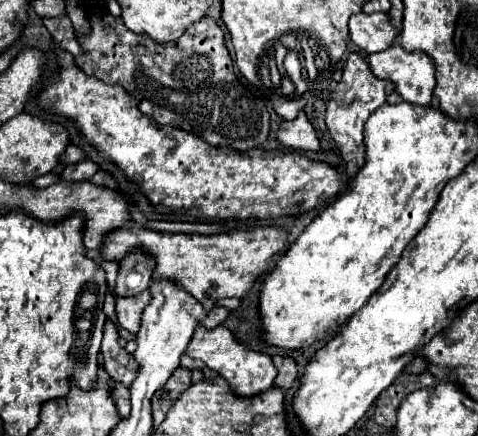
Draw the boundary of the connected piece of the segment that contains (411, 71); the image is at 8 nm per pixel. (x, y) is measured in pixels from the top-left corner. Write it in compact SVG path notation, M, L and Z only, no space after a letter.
M399 43L393 45L391 49L385 49L381 53L369 55L369 65L371 71L379 79L387 79L395 83L395 91L409 103L429 107L433 99L433 89L435 89L435 63L433 59L423 53L423 51L405 51Z

